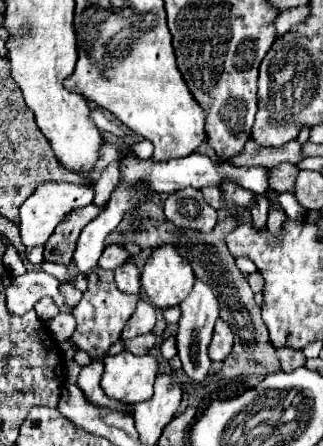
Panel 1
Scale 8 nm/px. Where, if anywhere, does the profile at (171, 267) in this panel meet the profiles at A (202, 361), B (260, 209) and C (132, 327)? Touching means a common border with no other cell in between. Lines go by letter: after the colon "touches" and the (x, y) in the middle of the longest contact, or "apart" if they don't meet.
A: touches (189, 292)
B: apart
C: touches (148, 300)

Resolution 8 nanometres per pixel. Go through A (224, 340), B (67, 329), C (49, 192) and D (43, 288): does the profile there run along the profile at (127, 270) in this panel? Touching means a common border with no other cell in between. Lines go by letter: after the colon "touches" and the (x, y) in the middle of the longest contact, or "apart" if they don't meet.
A: apart
B: apart
C: apart
D: apart

